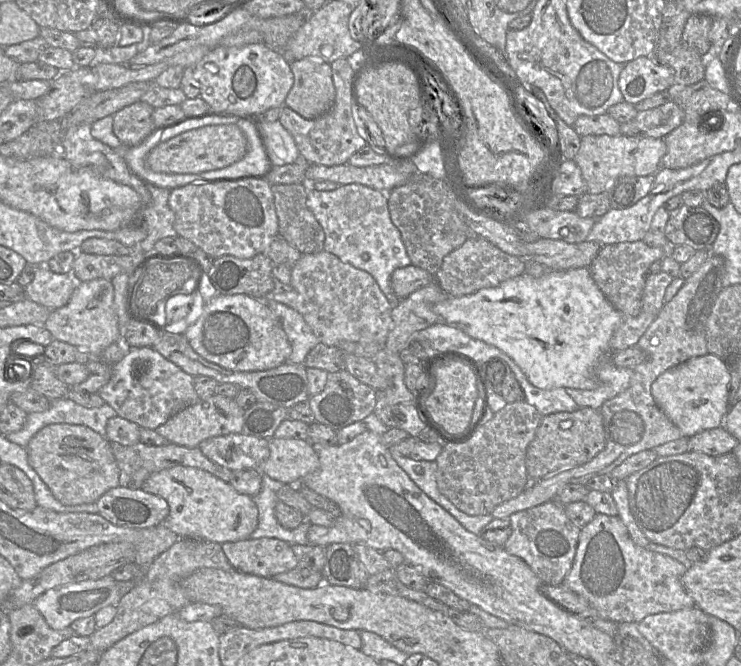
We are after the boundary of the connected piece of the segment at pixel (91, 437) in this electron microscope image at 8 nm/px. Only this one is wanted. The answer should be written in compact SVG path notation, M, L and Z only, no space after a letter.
M56 423L39 430L25 447L28 463L48 486L53 496L66 506L95 503L105 492L119 486L120 470L107 438L85 425Z

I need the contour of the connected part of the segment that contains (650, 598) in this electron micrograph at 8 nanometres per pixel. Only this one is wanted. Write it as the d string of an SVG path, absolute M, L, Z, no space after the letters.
M596 514L590 523L581 528L573 565L562 585L585 598L600 619L616 624L640 623L651 615L695 607L693 598L681 581L686 571L687 567L679 561L636 545L618 516Z

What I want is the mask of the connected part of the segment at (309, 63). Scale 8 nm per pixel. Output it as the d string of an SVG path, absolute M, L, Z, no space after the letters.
M303 58L291 61L290 67L294 82L285 105L306 119L327 113L336 97L331 63Z

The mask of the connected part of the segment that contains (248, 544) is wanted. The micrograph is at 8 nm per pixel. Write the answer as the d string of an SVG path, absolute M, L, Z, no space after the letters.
M247 538L221 546L233 568L246 574L273 577L298 565L292 546L277 538Z

